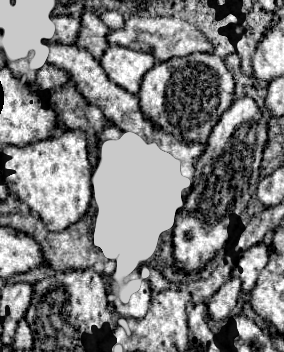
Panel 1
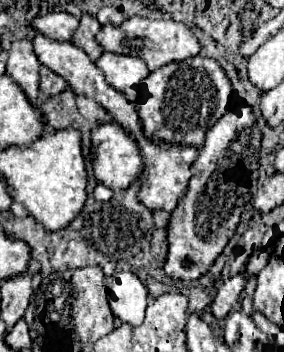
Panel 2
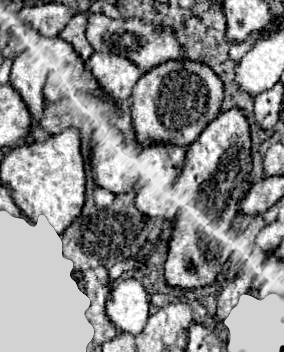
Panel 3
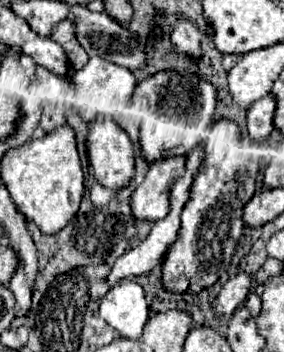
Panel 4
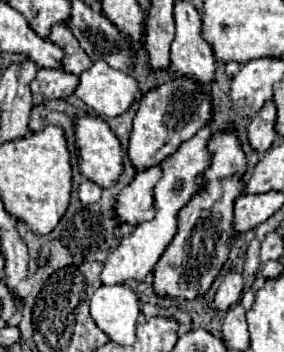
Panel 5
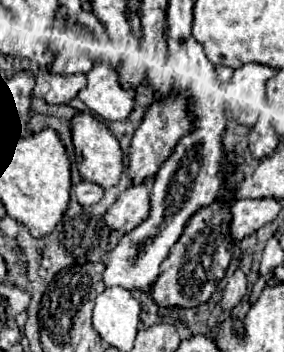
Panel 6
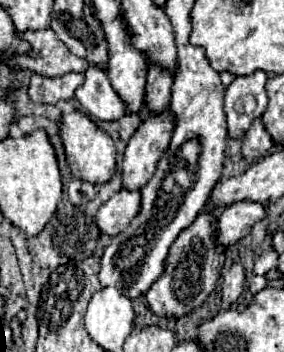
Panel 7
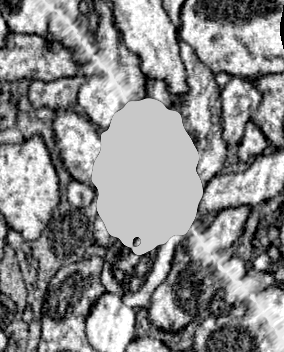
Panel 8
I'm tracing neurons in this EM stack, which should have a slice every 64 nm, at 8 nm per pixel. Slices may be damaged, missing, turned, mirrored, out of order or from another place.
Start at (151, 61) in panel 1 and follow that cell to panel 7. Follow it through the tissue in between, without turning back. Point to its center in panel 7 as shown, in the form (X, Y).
(97, 96)

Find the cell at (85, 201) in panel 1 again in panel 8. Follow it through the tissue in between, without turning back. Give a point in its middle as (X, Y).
(20, 179)

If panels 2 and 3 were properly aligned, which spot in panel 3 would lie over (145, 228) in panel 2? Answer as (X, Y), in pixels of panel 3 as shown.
(149, 232)

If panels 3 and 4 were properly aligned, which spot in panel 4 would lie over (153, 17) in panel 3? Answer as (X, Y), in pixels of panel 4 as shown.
(151, 19)

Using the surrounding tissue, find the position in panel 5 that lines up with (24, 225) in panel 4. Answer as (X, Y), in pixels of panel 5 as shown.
(18, 223)

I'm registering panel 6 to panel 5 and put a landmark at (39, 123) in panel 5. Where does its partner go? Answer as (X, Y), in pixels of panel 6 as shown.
(43, 124)

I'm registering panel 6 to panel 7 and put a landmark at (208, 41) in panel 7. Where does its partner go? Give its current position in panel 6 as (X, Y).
(204, 40)

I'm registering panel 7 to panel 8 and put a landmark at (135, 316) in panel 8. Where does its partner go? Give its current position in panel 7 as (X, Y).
(133, 313)

